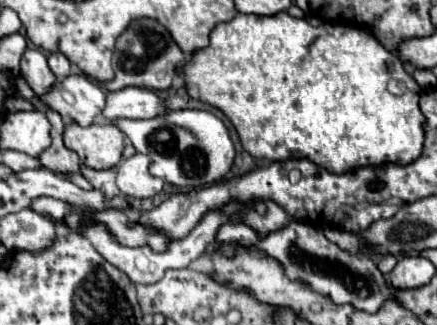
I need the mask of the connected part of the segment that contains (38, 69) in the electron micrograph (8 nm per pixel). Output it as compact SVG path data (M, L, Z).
M27 49L23 53L21 75L37 95L43 95L45 91L49 91L49 87L57 81L55 75L51 73L51 69L47 67L45 53L41 53L37 49Z

